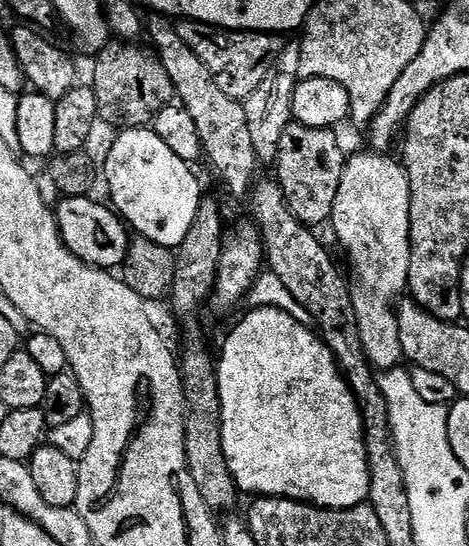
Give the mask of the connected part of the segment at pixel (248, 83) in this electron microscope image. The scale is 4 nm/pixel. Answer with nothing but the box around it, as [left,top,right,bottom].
[175,19,286,103]

